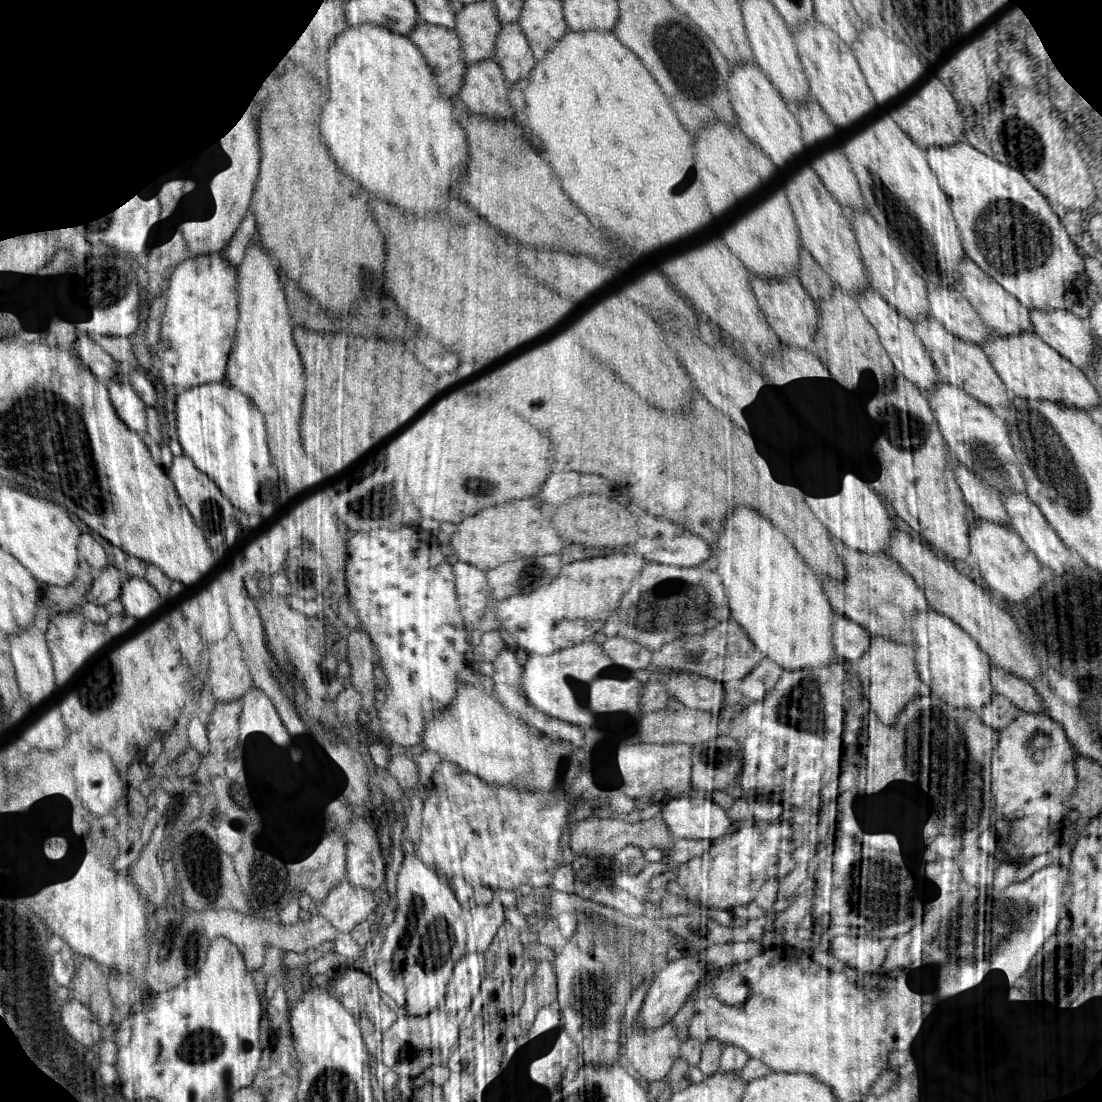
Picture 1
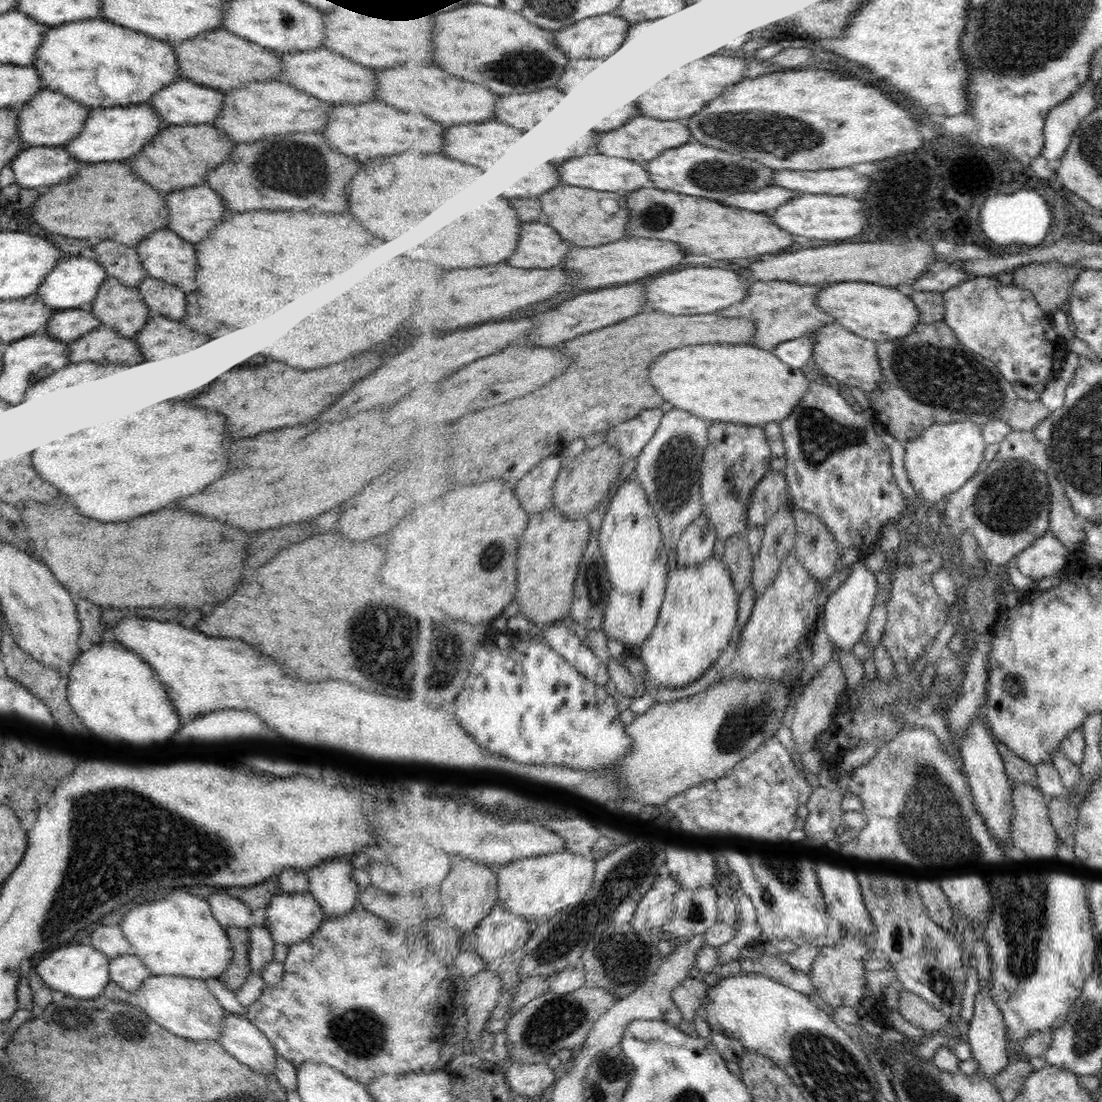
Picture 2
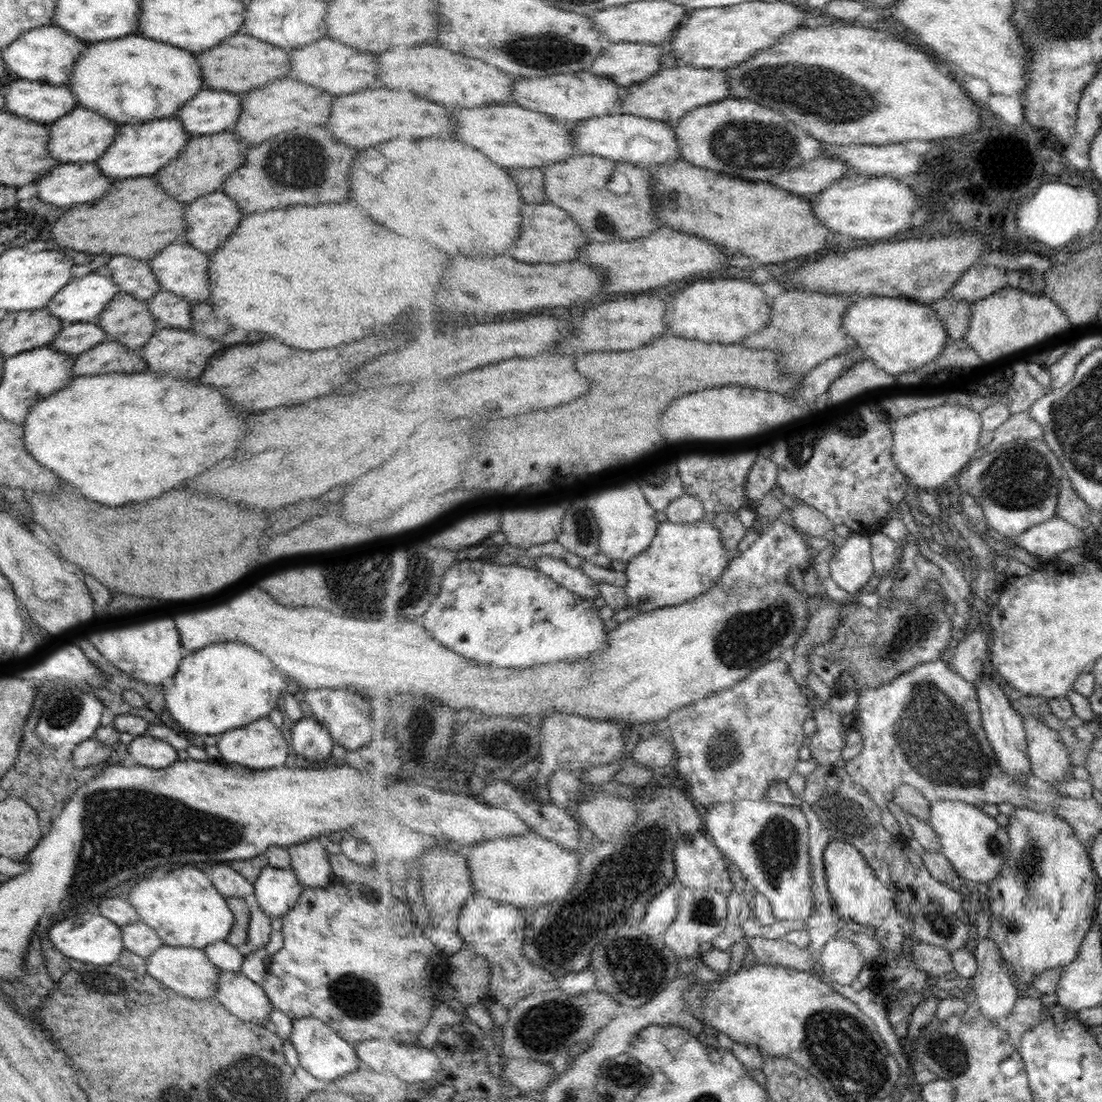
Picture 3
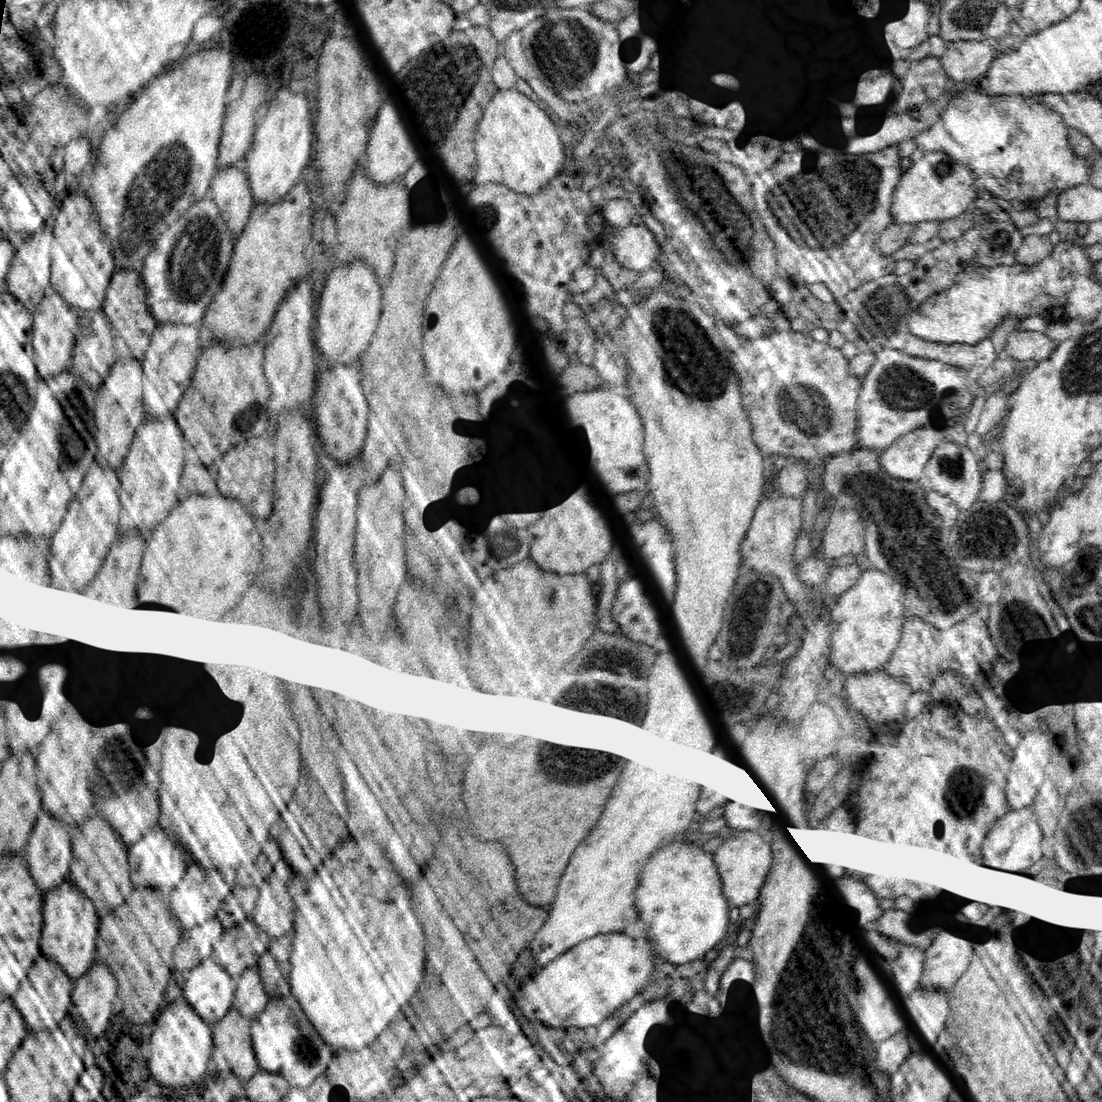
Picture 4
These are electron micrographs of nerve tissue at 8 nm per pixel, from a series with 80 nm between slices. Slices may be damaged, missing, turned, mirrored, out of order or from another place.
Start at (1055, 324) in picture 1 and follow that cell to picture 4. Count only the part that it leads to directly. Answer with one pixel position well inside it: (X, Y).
(28, 277)

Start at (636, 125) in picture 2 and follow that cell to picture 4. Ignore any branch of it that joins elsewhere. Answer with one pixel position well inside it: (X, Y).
(125, 306)

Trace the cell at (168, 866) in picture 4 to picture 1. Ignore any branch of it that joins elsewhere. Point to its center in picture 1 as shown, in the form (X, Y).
(591, 5)

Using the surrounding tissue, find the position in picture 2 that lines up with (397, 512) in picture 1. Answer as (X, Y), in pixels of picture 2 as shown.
(466, 648)

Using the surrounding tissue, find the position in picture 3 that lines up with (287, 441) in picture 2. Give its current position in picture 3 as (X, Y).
(283, 424)

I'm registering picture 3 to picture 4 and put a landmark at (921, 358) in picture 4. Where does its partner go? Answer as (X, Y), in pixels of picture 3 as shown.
(801, 862)

